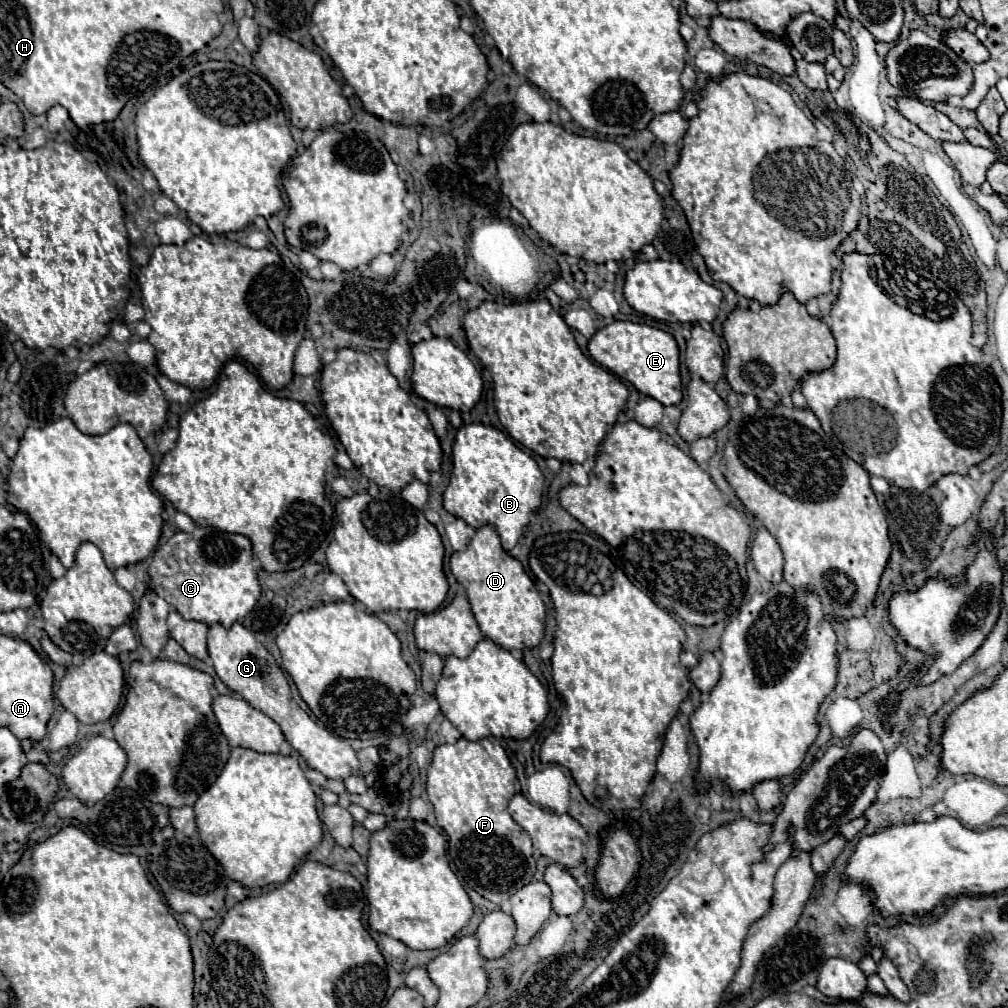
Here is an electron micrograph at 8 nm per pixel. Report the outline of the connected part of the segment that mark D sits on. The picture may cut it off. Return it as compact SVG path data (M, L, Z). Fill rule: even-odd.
M492 524L478 528L464 552L452 554L450 568L456 580L464 586L476 622L486 638L506 650L526 650L540 644L544 638L546 606L522 562L502 548L500 536Z

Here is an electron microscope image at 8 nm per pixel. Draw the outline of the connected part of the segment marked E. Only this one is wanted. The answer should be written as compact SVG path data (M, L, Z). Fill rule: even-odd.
M616 320L600 328L588 342L590 356L604 368L608 368L618 378L630 382L642 394L658 400L664 406L680 404L682 382L680 382L680 352L672 334L652 328L646 324Z

